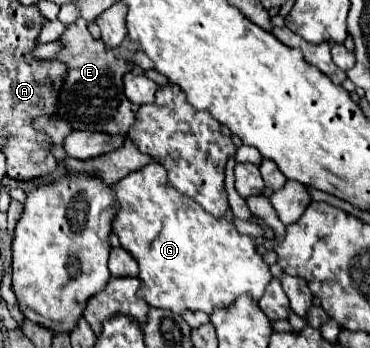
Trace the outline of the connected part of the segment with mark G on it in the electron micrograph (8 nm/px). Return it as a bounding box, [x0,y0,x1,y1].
[113,163,273,315]

